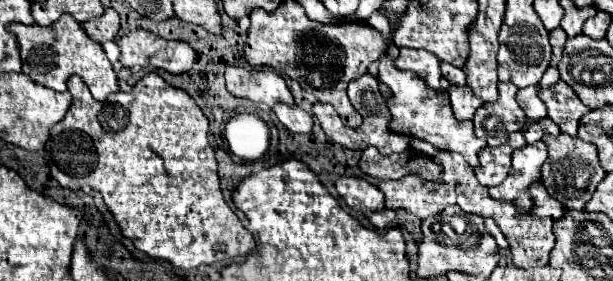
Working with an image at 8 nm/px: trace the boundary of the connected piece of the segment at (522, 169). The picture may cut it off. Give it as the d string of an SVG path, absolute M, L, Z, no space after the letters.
M536 141L534 145L516 149L512 155L512 169L508 179L502 185L492 187L490 193L496 195L496 199L512 201L522 211L528 211L532 203L532 197L526 193L528 185L540 179L540 169L546 159L548 159L548 151L544 141Z

